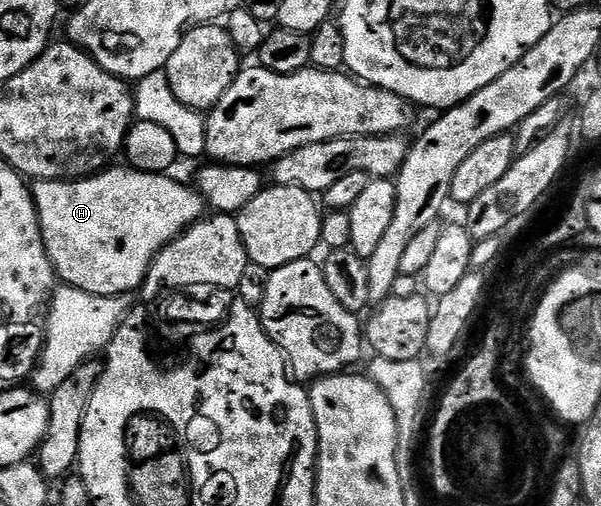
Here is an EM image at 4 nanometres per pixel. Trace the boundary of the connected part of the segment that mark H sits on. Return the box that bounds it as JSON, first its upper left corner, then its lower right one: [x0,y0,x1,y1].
[34,166,204,295]

